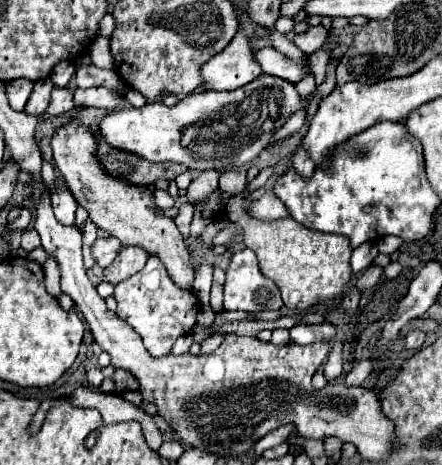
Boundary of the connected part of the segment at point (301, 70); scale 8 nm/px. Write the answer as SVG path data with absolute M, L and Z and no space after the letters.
M272 47L256 51L256 59L258 59L262 71L266 71L268 75L282 77L282 79L286 79L290 83L298 83L308 73L312 73L312 67L310 67L308 59L306 61L296 61L296 59L290 59L284 53L280 53L280 51L272 49Z

